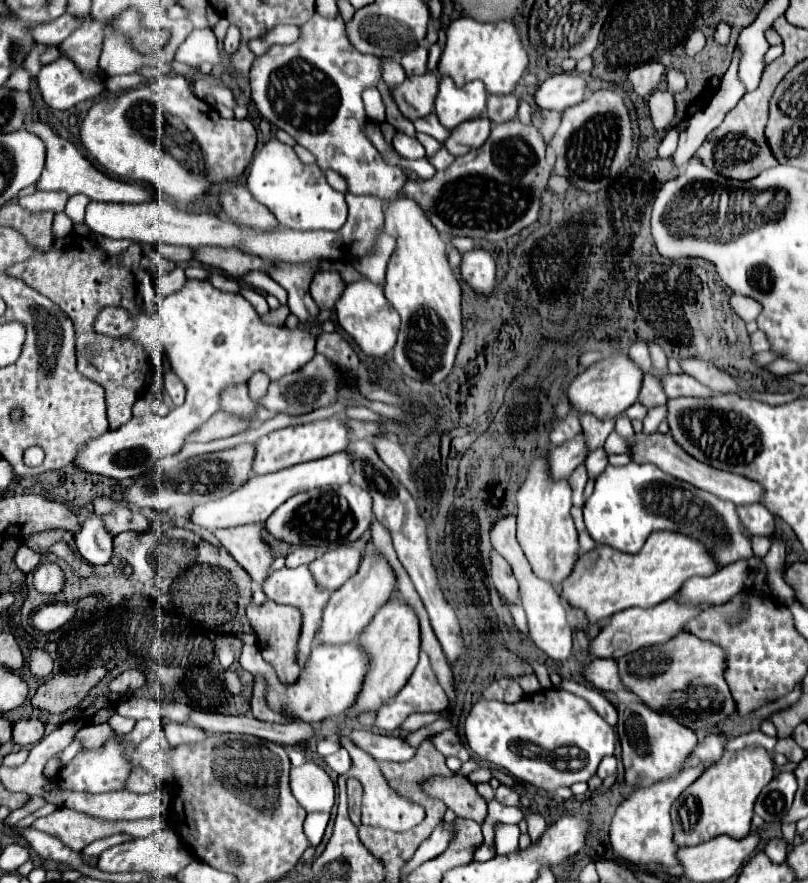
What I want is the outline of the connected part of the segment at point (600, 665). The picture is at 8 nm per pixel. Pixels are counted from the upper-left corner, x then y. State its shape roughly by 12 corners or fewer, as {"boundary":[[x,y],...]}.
{"boundary":[[596,658],[584,678],[598,690],[624,690],[616,660]]}

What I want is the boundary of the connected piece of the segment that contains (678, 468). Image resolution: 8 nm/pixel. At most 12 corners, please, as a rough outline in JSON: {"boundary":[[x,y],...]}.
{"boundary":[[636,434],[632,462],[650,462],[736,506],[762,486],[692,460],[670,434]]}

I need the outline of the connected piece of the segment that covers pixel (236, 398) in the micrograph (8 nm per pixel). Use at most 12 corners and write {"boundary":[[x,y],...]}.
{"boundary":[[246,384],[228,388],[220,408],[252,420],[252,404]]}

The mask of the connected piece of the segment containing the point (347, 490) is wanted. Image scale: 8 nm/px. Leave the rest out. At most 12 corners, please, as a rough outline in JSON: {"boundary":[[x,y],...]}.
{"boundary":[[354,484],[288,498],[266,520],[286,544],[334,548],[372,522]]}

